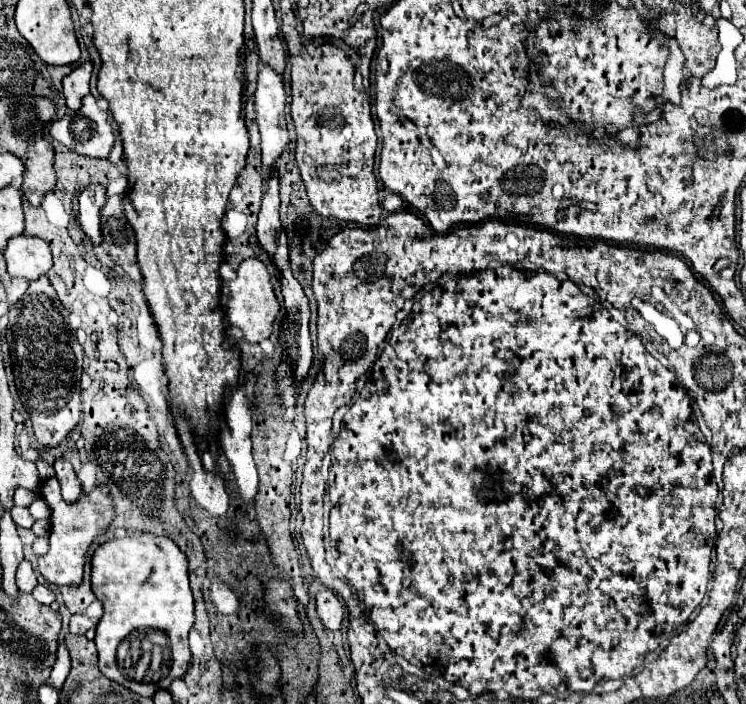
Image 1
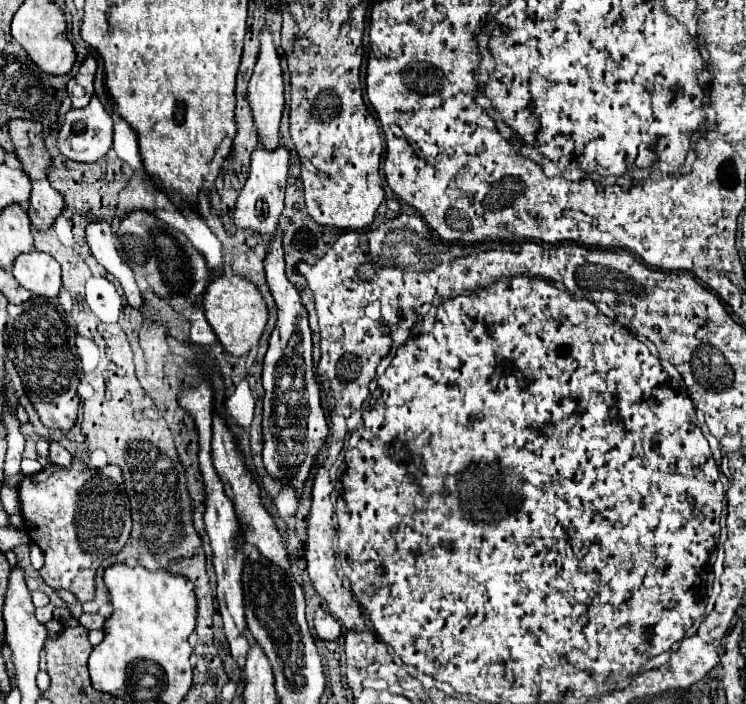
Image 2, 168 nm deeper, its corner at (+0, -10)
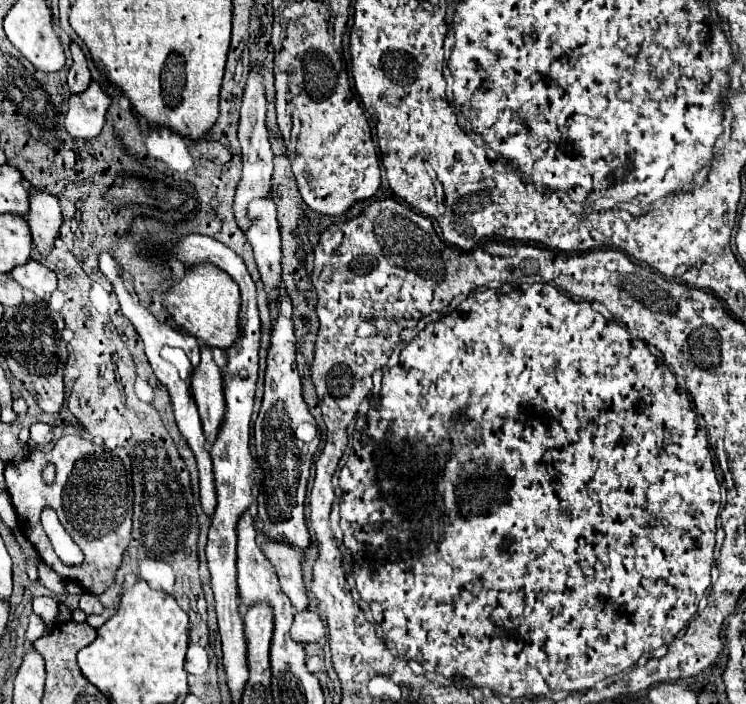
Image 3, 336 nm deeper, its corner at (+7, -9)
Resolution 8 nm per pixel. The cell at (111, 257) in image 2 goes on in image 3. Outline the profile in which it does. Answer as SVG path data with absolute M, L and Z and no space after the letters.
M100 253L100 269L102 273L110 279L110 283L114 285L114 293L118 295L118 301L120 301L120 309L122 313L130 319L130 323L134 325L138 337L142 339L144 343L144 351L146 351L146 357L152 365L152 371L154 375L158 377L158 381L162 385L166 385L168 393L170 393L170 399L172 399L172 405L174 405L174 415L176 415L176 423L182 431L182 435L186 437L190 449L194 451L196 455L196 461L198 461L198 471L200 471L200 501L202 501L202 509L212 515L214 513L214 507L216 507L216 489L214 489L214 475L212 475L212 459L210 459L210 453L206 449L206 439L204 439L204 433L202 433L202 425L200 425L200 417L198 417L198 409L196 409L196 403L194 403L194 397L190 393L190 373L192 369L198 365L200 361L200 345L198 345L198 339L192 337L192 335L184 335L180 331L174 331L172 327L168 327L166 323L160 323L156 321L156 317L148 311L148 307L144 307L132 287L130 281L124 279L124 269L118 265L118 261L110 255L110 253Z

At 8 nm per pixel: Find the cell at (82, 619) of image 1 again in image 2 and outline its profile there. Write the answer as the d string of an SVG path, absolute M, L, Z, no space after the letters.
M83 614L81 618L79 618L79 624L85 628L85 630L101 630L103 628L103 622L105 622L105 618L103 616L99 616L99 614Z

